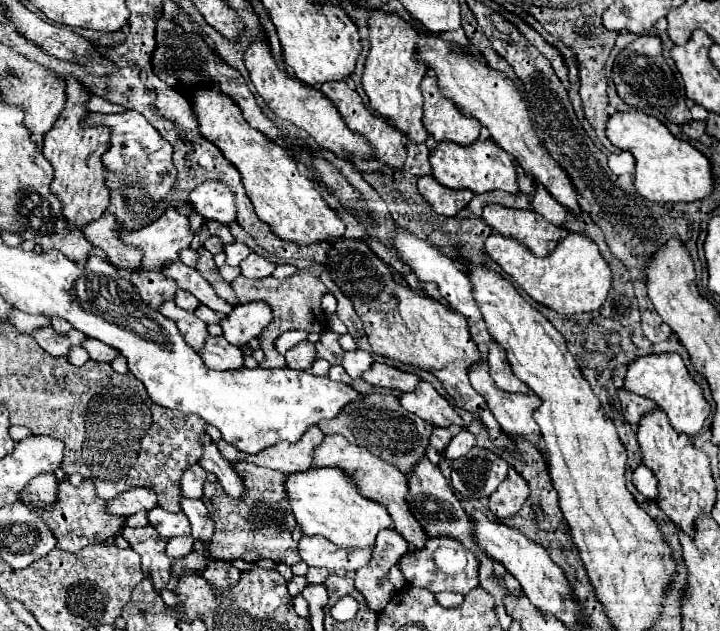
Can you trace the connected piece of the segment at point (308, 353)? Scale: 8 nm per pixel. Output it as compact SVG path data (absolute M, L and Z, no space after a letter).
M303 340L299 344L295 344L293 348L289 348L285 352L285 360L287 360L287 366L289 368L295 368L295 370L309 370L315 362L315 350L313 350L313 344Z

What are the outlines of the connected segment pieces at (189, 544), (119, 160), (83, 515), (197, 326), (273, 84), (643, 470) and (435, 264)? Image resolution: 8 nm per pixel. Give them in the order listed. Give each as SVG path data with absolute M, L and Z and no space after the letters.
M191 534L171 538L166 546L166 554L171 560L179 558L179 556L190 553L193 550L193 544L194 539Z
M125 110L121 114L99 114L89 112L83 120L83 126L107 126L111 130L111 146L103 154L103 164L107 170L119 174L125 186L143 188L151 194L151 198L159 200L173 190L175 182L175 166L173 166L173 148L155 132L155 128L135 110Z
M83 480L79 486L73 486L71 482L59 482L57 488L57 500L49 508L39 508L39 506L29 506L55 534L57 538L57 548L67 550L67 552L79 552L87 544L99 544L115 536L115 532L123 526L125 518L121 516L107 516L103 512L105 502L97 496L91 480Z
M173 300L163 302L163 304L159 306L159 312L161 312L163 316L171 318L171 320L177 324L179 334L183 336L183 340L185 340L193 350L203 348L203 340L205 340L205 336L209 334L209 332L207 332L207 326L203 324L203 320L199 320L199 318L197 318L195 314L191 314L191 312L185 312L185 310L177 308Z
M257 40L251 44L251 48L245 52L245 64L251 74L253 86L279 118L289 120L297 128L305 130L321 148L327 148L341 158L347 158L345 150L351 150L355 156L361 156L361 158L373 158L371 146L361 136L355 136L355 132L351 132L343 124L343 118L339 116L339 112L335 112L335 106L331 106L329 100L317 88L307 88L303 82L287 76L277 68L267 40Z
M639 464L633 470L633 486L649 500L657 498L657 480L655 480L655 476L651 474L651 470L645 464Z
M397 228L395 244L397 244L401 256L409 262L409 266L411 266L413 272L417 274L417 278L419 278L421 282L437 282L439 292L441 292L441 296L449 302L449 306L467 318L467 322L469 322L469 332L471 332L475 344L489 344L493 338L491 338L489 328L487 328L487 324L485 324L485 320L483 320L483 314L481 314L481 310L479 310L479 306L477 306L477 302L475 302L475 298L473 298L473 290L471 290L471 282L469 282L467 274L465 274L461 268L457 268L457 264L453 264L447 256L443 256L441 252L437 252L429 242L423 242L423 240L411 236L411 232L407 232L407 230Z

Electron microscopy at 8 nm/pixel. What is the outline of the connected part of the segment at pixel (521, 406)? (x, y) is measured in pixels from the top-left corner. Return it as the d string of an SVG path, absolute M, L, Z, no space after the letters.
M485 358L477 364L475 370L471 370L469 380L471 380L471 386L485 398L489 412L491 412L491 414L495 416L495 420L501 424L501 428L503 428L505 434L509 434L511 438L523 438L523 440L531 442L535 448L543 450L543 448L539 446L539 444L541 444L539 426L537 426L537 422L533 420L533 412L541 406L541 398L539 398L539 396L535 396L535 394L507 394L507 392L503 392L501 388L497 388L495 382L493 382L493 378L489 376L489 368L487 368L487 360L485 360Z

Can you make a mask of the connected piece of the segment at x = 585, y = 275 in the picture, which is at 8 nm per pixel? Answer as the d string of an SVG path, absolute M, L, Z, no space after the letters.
M495 230L485 240L483 248L485 256L489 256L495 264L503 268L535 302L559 312L559 314L581 314L597 310L611 288L611 268L599 254L599 248L593 240L581 234L567 234L565 240L559 242L553 254L545 258L537 258L523 244L513 238L503 238Z

